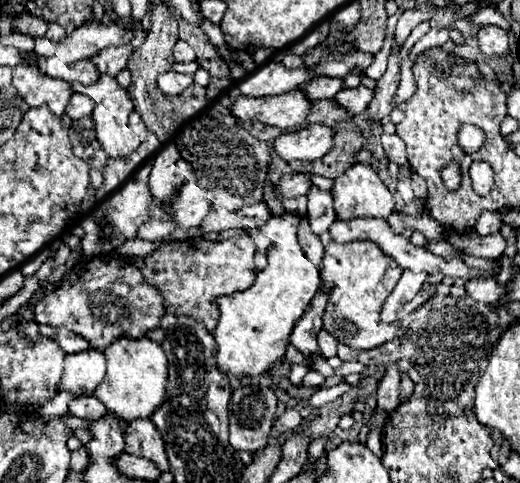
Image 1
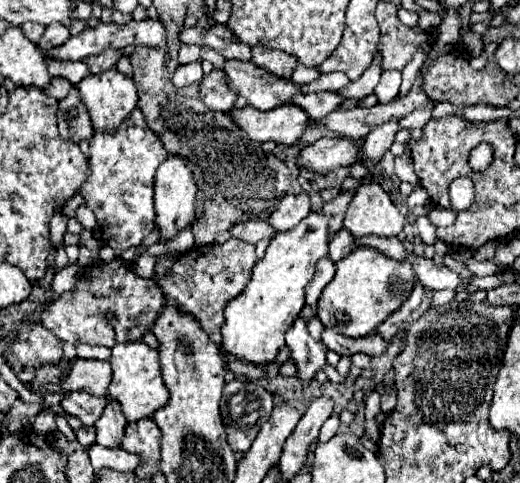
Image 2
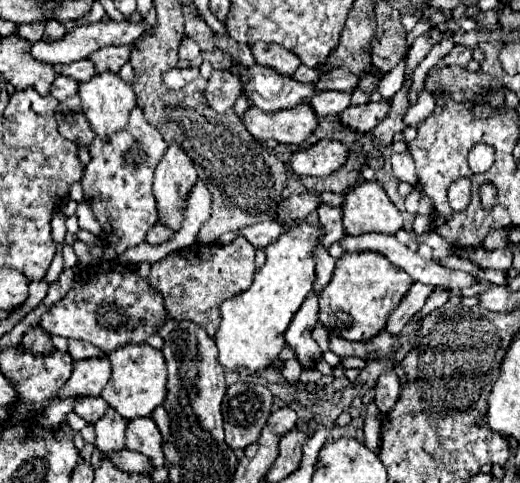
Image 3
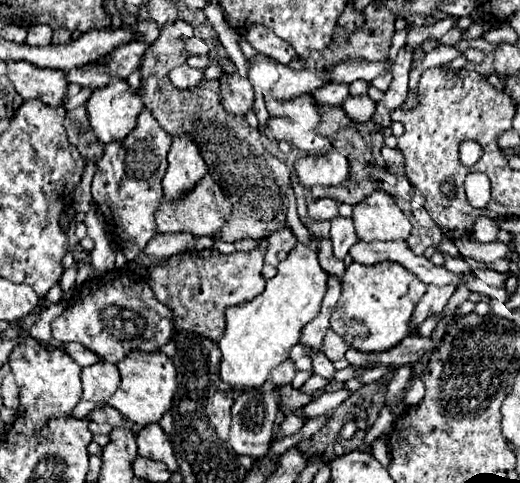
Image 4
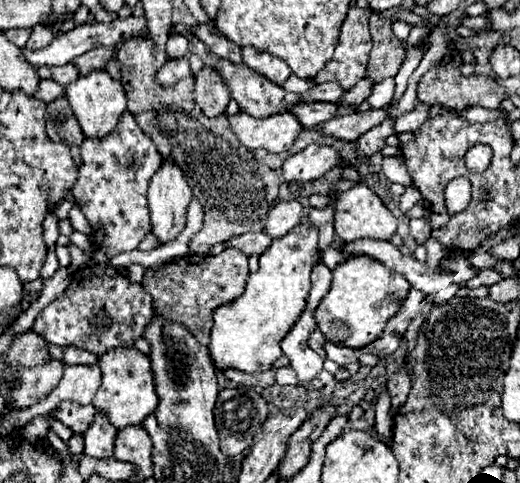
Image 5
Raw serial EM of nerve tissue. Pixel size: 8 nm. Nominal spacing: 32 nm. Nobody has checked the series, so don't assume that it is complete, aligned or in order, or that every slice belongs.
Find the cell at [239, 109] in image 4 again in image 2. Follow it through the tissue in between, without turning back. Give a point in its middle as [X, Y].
[215, 93]

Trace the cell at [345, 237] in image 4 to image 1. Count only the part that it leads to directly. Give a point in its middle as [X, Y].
[321, 212]

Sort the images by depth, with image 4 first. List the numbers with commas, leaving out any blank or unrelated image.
4, 1, 3, 5, 2

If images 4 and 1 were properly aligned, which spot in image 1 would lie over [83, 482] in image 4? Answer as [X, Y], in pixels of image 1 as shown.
[64, 478]

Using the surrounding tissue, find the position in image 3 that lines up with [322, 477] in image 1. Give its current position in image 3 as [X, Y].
[318, 476]

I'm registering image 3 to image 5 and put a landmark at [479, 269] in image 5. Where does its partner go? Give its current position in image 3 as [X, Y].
[474, 276]

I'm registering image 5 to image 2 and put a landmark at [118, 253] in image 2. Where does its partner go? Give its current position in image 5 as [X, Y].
[110, 257]

